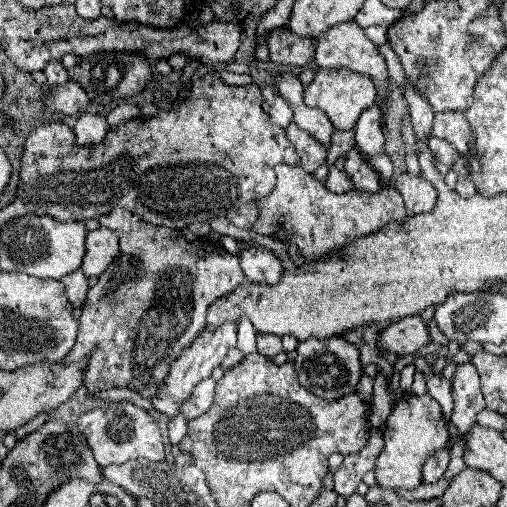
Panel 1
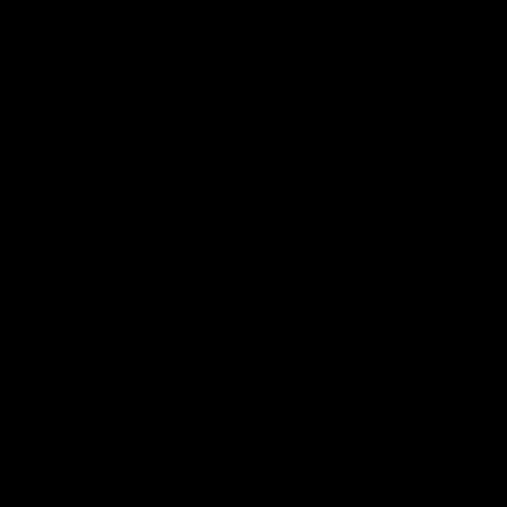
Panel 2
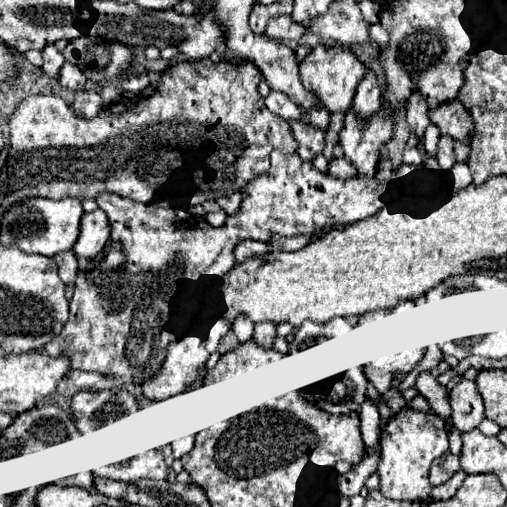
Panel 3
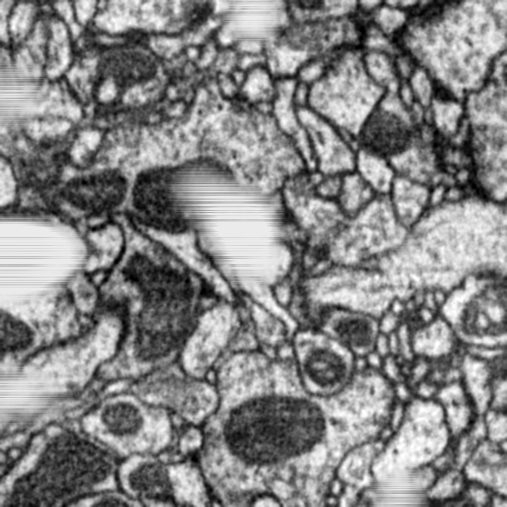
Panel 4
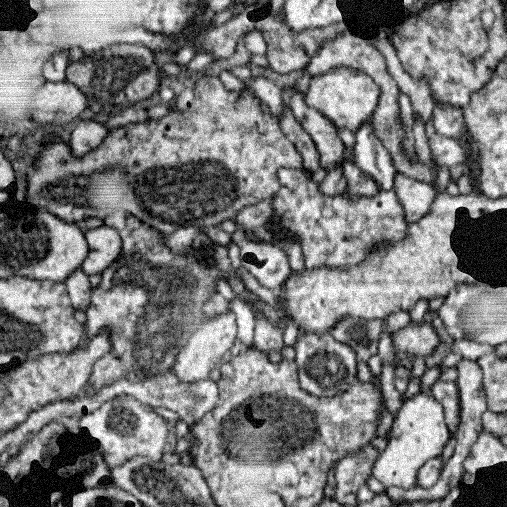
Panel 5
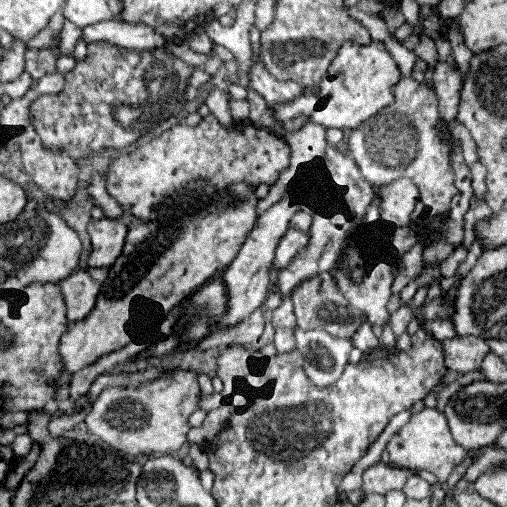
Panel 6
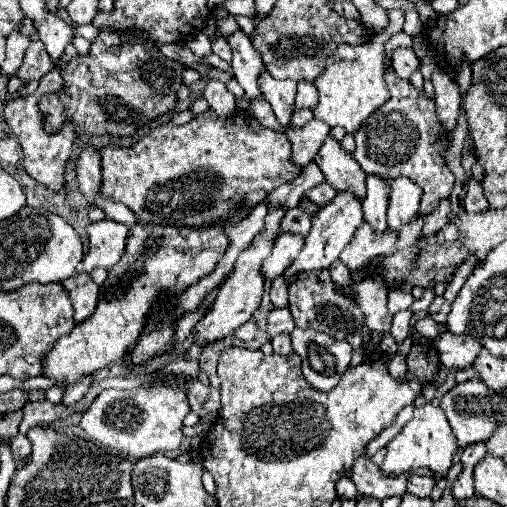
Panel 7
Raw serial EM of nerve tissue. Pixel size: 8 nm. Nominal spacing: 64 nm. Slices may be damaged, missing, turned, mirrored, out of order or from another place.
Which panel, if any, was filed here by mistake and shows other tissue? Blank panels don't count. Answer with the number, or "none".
none

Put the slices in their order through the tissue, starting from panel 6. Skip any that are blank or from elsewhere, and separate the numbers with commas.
6, 7, 4, 5, 1, 3

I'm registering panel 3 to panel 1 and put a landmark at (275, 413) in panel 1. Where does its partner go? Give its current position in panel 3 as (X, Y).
(278, 426)

